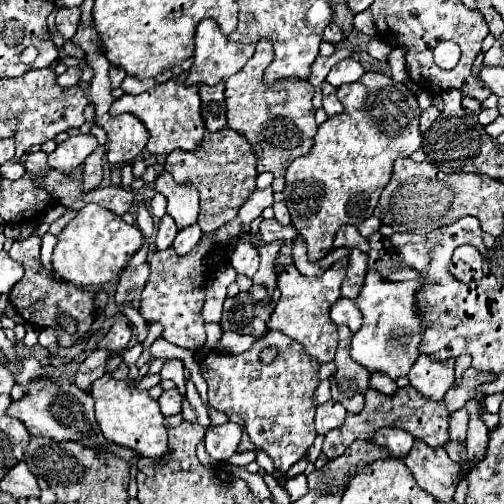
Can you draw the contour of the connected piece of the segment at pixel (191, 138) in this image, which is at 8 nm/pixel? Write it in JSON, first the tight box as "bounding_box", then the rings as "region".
{"bounding_box":[109,78,205,154],"region":[[[171,78],[163,84],[153,86],[151,90],[131,96],[131,94],[123,94],[121,98],[117,98],[109,110],[111,116],[115,114],[123,114],[129,112],[133,116],[137,116],[147,132],[149,132],[149,144],[147,150],[151,154],[169,154],[173,150],[195,150],[197,142],[203,138],[205,134],[205,124],[201,118],[201,102],[199,102],[199,90],[197,86],[185,86],[181,78]]]}

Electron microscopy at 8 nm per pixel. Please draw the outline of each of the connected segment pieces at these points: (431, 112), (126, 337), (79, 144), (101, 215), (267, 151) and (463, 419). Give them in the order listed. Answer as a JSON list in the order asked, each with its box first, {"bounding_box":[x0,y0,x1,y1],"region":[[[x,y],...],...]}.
[{"bounding_box":[419,106,441,135],"region":[[[429,106],[427,110],[423,110],[423,112],[421,112],[419,127],[423,135],[427,133],[429,126],[431,126],[431,124],[433,124],[433,122],[439,118],[439,114],[441,114],[441,112],[439,112],[435,106]]]},{"bounding_box":[97,322,133,354],"region":[[[115,322],[115,326],[107,332],[107,336],[103,336],[97,342],[97,348],[105,348],[105,350],[111,350],[117,354],[129,346],[131,336],[133,336],[131,326],[127,326],[125,322]]]},{"bounding_box":[47,134,97,172],"region":[[[77,134],[77,136],[69,136],[63,144],[59,144],[51,154],[47,164],[55,170],[61,172],[69,172],[75,166],[83,164],[85,158],[89,154],[93,154],[93,150],[97,148],[97,138],[93,134]]]},{"bounding_box":[51,204,143,286],"region":[[[97,204],[83,206],[77,216],[57,236],[59,242],[51,256],[51,266],[57,276],[77,286],[101,286],[111,282],[125,270],[129,258],[141,248],[143,236],[137,226],[129,226],[123,218]]]},{"bounding_box":[227,40,317,178],"region":[[[269,40],[257,42],[255,56],[227,80],[227,126],[239,132],[257,154],[257,170],[271,172],[275,178],[283,176],[289,164],[309,154],[313,136],[317,132],[313,86],[307,80],[281,80],[275,86],[263,82],[263,72],[273,60],[273,46]]]},{"bounding_box":[449,408,469,442],"region":[[[465,408],[453,412],[451,422],[449,422],[449,440],[465,442],[465,436],[467,436],[467,424],[469,424],[469,412],[467,412]]]}]

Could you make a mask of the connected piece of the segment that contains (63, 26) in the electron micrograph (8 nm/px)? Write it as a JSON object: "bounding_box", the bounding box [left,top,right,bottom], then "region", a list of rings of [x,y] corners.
{"bounding_box":[57,8,81,40],"region":[[[61,8],[57,12],[57,30],[65,36],[65,40],[71,40],[73,34],[77,32],[79,16],[81,16],[79,8]]]}

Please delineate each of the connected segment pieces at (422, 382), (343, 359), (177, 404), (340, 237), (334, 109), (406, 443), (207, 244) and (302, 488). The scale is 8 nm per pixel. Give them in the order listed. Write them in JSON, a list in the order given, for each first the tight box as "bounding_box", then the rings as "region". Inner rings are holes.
[{"bounding_box":[409,354,455,400],"region":[[[421,354],[409,372],[409,380],[423,396],[441,400],[455,382],[455,360],[433,360]]]},{"bounding_box":[331,326,369,414],"region":[[[339,326],[339,346],[335,356],[335,380],[331,380],[331,396],[341,402],[347,412],[359,414],[365,404],[365,390],[369,388],[369,374],[349,356],[351,330]]]},{"bounding_box":[159,388,183,416],"region":[[[171,388],[171,390],[163,392],[163,396],[159,398],[159,406],[161,406],[163,416],[179,414],[181,412],[181,400],[183,400],[183,396],[179,394],[177,388]]]},{"bounding_box":[335,226,369,252],"region":[[[341,226],[335,238],[335,248],[359,248],[361,252],[369,250],[369,242],[367,238],[363,238],[359,234],[359,230],[355,226]]]},{"bounding_box":[323,82,343,116],"region":[[[323,82],[323,110],[329,116],[335,116],[335,114],[341,114],[343,112],[341,102],[337,100],[337,88],[329,86],[327,82]]]},{"bounding_box":[369,428,413,460],"region":[[[381,428],[381,430],[377,430],[377,434],[373,436],[373,440],[369,440],[369,442],[373,442],[373,444],[379,446],[379,448],[387,448],[387,454],[389,454],[391,458],[403,460],[403,458],[409,454],[411,446],[413,446],[413,436],[407,434],[405,430]]]},{"bounding_box":[141,232,259,350],"region":[[[241,232],[229,244],[217,244],[217,242],[211,242],[209,238],[203,238],[185,256],[179,256],[173,248],[167,248],[163,252],[155,252],[149,258],[151,278],[149,278],[149,282],[147,282],[145,290],[143,290],[143,296],[141,296],[141,316],[149,324],[151,322],[163,324],[163,328],[165,328],[163,338],[167,342],[177,344],[181,348],[189,348],[189,350],[197,350],[197,348],[203,348],[205,346],[205,326],[203,326],[201,310],[203,310],[203,304],[205,304],[207,280],[209,280],[211,270],[213,270],[211,262],[215,258],[225,258],[227,260],[233,254],[233,246],[237,246],[239,240],[247,240],[255,248],[259,246],[255,234]],[[205,258],[209,258],[209,262]]]},{"bounding_box":[273,470,309,502],"region":[[[275,470],[275,472],[273,472],[273,476],[275,476],[275,480],[279,482],[279,486],[283,486],[283,488],[287,490],[287,494],[289,494],[291,502],[295,502],[297,498],[301,498],[301,496],[305,496],[305,494],[309,492],[305,474],[299,474],[297,478],[285,478],[285,474],[281,474],[281,472],[277,472],[277,470]]]}]

